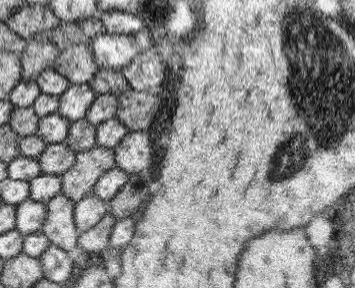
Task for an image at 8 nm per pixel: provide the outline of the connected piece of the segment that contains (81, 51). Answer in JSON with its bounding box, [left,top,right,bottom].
[55,43,99,84]

